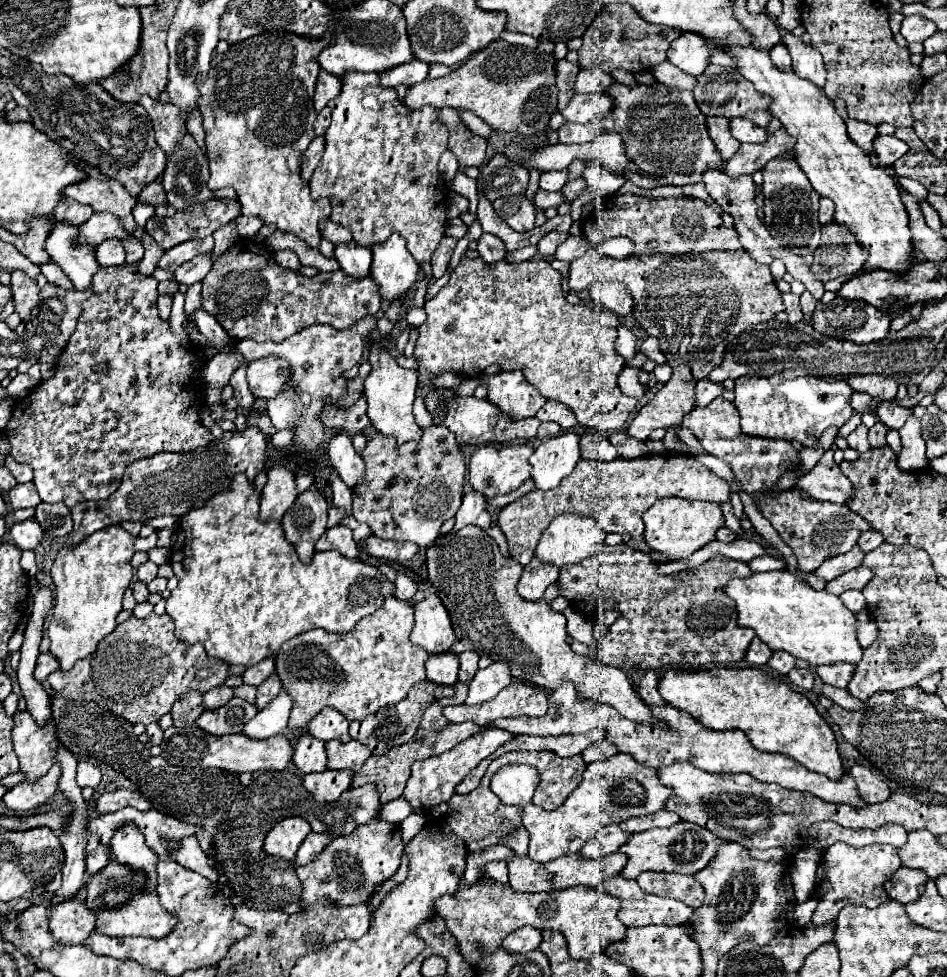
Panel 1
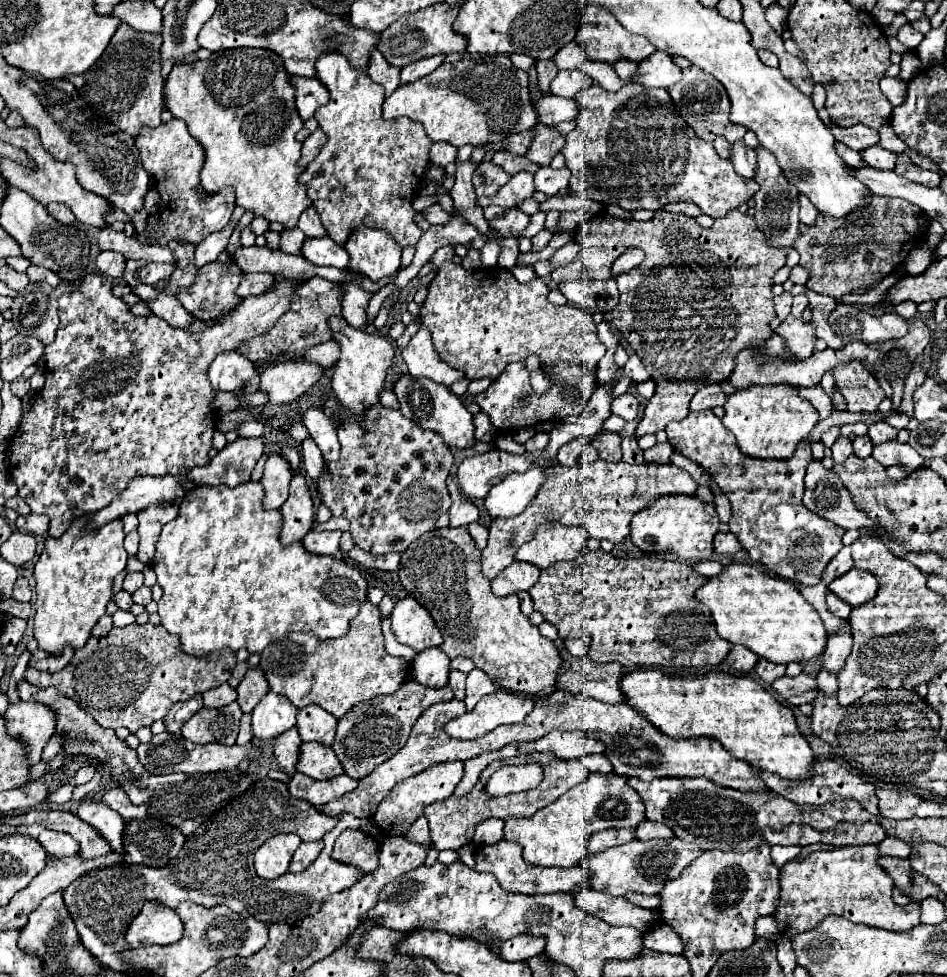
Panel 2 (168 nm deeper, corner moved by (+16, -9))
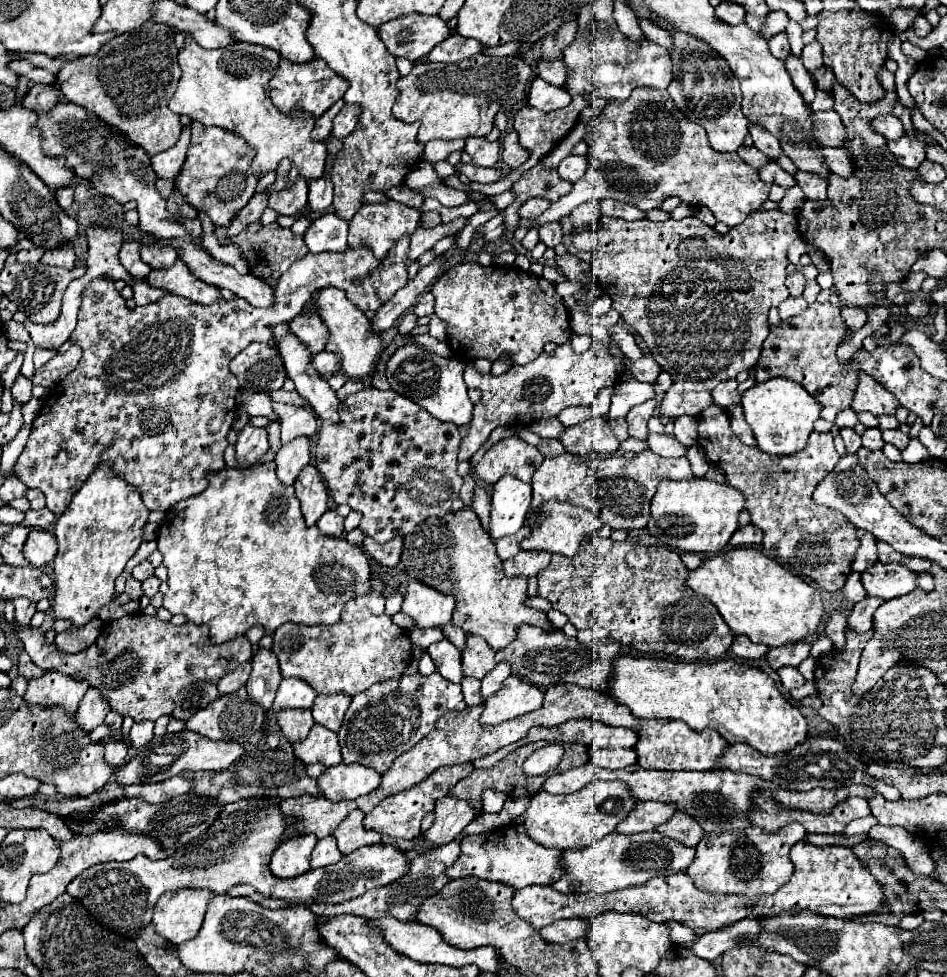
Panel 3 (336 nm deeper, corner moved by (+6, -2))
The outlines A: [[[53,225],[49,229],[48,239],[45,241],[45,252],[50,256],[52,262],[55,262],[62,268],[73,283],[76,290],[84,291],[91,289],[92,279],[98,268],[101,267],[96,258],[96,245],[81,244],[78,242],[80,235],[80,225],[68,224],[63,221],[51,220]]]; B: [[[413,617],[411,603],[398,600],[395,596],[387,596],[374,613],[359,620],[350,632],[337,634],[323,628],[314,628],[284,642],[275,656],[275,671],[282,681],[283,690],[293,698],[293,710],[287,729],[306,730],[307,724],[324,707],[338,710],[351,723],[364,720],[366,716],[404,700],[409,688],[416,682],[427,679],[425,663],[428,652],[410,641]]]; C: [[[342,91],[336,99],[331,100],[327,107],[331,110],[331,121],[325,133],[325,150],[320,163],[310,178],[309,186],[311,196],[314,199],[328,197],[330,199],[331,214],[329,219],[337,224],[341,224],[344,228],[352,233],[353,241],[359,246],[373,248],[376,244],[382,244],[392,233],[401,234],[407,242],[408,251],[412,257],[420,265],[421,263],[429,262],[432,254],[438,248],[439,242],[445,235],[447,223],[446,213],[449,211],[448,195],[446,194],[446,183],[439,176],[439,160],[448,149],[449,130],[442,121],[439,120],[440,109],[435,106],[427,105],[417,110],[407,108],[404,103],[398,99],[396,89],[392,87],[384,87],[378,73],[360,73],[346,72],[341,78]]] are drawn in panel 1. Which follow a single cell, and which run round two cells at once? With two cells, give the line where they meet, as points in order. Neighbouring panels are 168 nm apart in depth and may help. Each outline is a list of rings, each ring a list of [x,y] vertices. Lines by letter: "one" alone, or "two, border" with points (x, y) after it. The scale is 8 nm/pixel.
A: one
B: one
C: one

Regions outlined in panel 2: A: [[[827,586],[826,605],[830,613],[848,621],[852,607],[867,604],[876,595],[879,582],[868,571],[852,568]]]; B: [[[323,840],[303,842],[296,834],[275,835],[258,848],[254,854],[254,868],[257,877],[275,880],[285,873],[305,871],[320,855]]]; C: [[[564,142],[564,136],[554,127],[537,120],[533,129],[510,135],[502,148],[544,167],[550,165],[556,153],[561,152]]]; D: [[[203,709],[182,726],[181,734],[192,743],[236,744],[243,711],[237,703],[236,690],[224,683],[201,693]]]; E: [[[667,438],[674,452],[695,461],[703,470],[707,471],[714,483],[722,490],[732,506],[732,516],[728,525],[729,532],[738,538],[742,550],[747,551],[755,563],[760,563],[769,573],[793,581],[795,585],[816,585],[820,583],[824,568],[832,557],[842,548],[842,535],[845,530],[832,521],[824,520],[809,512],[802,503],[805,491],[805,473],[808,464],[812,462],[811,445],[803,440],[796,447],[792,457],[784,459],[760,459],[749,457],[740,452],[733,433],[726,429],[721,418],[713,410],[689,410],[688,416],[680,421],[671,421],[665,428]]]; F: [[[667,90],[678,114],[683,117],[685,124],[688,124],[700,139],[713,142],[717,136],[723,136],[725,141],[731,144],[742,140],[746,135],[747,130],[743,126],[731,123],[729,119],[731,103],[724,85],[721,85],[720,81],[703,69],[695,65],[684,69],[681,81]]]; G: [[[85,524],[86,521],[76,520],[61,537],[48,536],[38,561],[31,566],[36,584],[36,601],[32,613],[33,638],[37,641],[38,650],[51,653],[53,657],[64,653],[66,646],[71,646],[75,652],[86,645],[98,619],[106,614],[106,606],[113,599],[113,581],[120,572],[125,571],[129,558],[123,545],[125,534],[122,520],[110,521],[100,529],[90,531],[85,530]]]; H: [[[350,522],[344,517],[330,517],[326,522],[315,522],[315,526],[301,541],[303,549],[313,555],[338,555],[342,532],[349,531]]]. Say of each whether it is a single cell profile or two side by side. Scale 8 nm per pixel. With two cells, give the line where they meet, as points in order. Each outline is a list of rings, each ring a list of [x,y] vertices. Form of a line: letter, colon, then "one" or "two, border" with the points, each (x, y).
A: two, border (828, 592), (835, 594), (852, 606)
B: two, border (302, 841), (292, 853), (288, 863), (288, 871)
C: two, border (533, 129), (529, 142), (525, 155)
D: two, border (236, 702), (230, 702), (216, 708), (203, 708)
E: one
F: one
G: one
H: two, border (312, 528), (318, 531), (330, 529), (343, 531)

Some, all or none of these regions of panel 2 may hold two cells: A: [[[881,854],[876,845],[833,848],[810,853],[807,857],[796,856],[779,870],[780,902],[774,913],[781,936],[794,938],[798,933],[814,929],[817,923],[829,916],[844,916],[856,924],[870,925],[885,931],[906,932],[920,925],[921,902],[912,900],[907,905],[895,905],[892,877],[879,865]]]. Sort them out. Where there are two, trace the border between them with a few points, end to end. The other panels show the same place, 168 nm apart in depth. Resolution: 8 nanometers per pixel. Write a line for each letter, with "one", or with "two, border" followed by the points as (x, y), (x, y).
A: one

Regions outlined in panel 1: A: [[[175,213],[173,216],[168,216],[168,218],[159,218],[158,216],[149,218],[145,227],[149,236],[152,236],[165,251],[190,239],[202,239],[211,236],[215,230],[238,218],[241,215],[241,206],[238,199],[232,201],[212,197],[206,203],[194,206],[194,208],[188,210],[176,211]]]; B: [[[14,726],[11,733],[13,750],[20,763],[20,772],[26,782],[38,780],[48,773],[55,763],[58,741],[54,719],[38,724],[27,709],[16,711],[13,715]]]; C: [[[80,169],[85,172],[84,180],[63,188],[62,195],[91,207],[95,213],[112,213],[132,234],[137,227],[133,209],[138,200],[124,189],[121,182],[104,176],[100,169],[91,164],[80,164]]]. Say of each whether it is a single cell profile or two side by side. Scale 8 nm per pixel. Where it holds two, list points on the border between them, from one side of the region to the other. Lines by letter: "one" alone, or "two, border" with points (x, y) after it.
A: one
B: one
C: one

